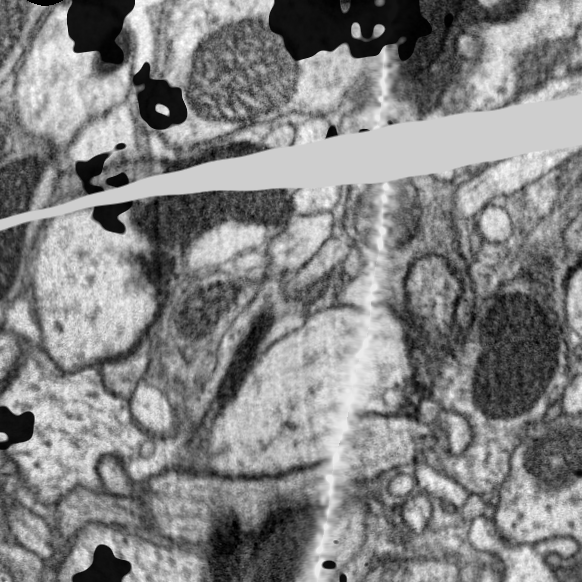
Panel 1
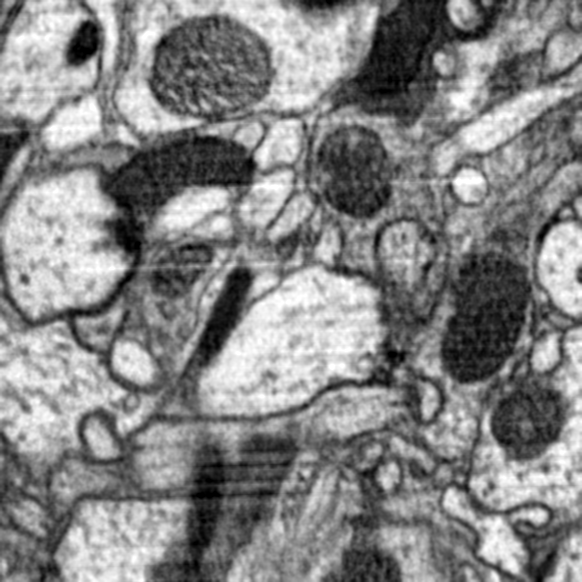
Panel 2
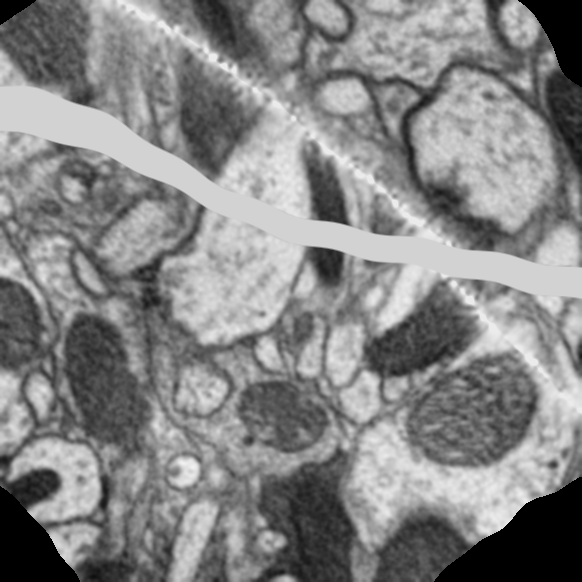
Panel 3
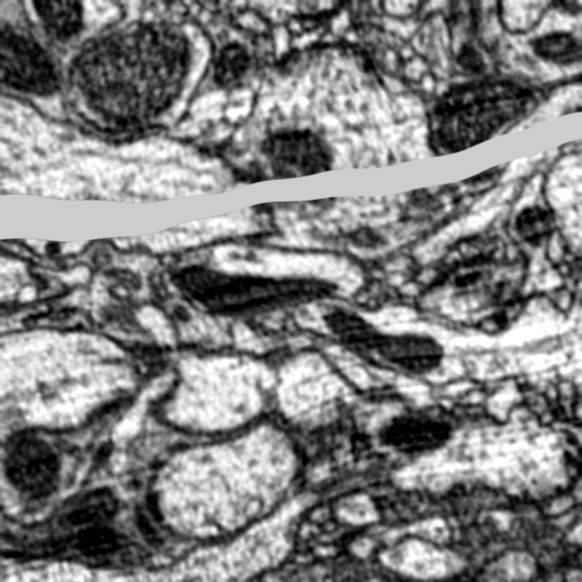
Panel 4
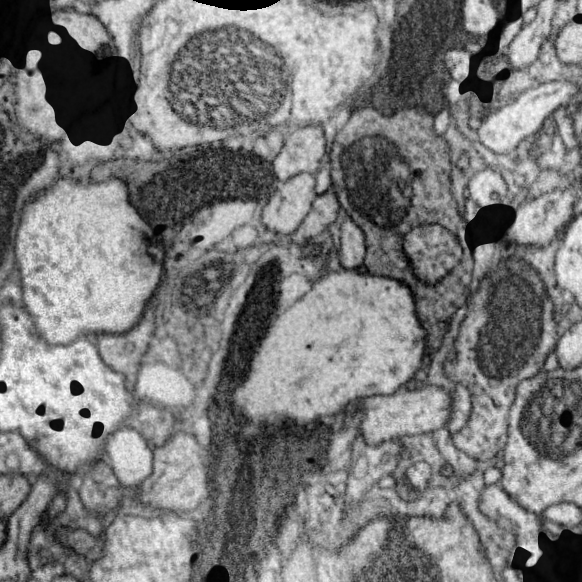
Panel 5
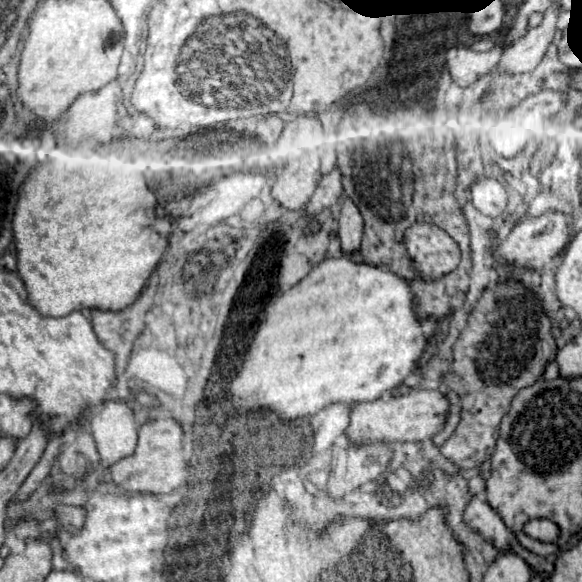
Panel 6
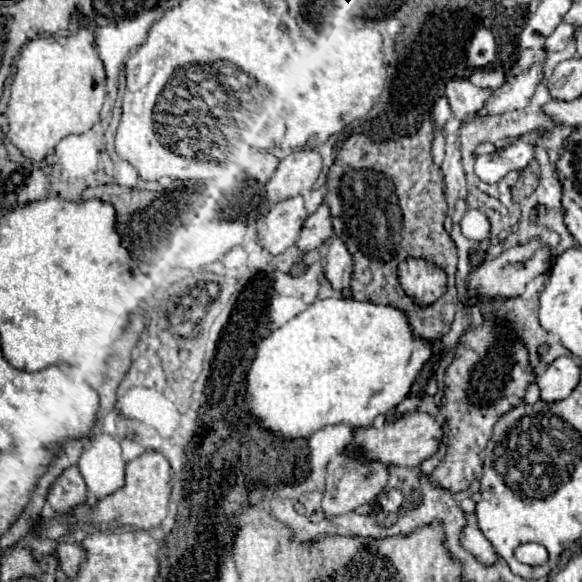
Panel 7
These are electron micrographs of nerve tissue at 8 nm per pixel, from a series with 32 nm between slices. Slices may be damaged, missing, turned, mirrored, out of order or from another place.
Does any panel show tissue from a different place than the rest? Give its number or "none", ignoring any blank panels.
4

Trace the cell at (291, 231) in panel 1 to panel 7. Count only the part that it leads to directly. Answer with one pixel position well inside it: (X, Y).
(283, 223)

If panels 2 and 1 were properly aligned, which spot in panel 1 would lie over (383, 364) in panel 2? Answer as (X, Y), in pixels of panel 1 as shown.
(411, 396)

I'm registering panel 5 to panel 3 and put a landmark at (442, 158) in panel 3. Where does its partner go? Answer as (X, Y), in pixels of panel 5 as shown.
(125, 281)

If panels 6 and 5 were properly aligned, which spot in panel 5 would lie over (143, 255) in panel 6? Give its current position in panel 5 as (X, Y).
(143, 278)

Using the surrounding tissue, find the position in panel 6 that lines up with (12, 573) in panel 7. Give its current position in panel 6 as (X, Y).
(18, 531)

